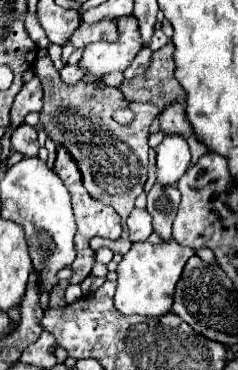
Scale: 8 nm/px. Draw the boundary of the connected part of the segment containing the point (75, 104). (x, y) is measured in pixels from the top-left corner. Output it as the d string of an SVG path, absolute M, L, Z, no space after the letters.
M49 54L43 58L37 58L35 62L35 74L39 76L43 84L43 108L39 112L39 128L45 130L45 134L57 144L67 150L67 154L75 160L81 176L83 186L91 194L91 198L101 200L103 204L109 204L117 210L117 214L123 220L123 234L117 240L103 240L93 238L91 248L99 250L103 246L111 248L113 252L125 254L131 248L125 220L131 214L135 206L135 198L143 192L143 184L147 180L147 138L149 138L149 126L157 118L159 110L155 104L143 104L133 102L135 122L131 126L119 126L111 114L119 108L131 106L123 94L117 88L99 88L91 80L79 80L77 84L65 84L55 70Z

